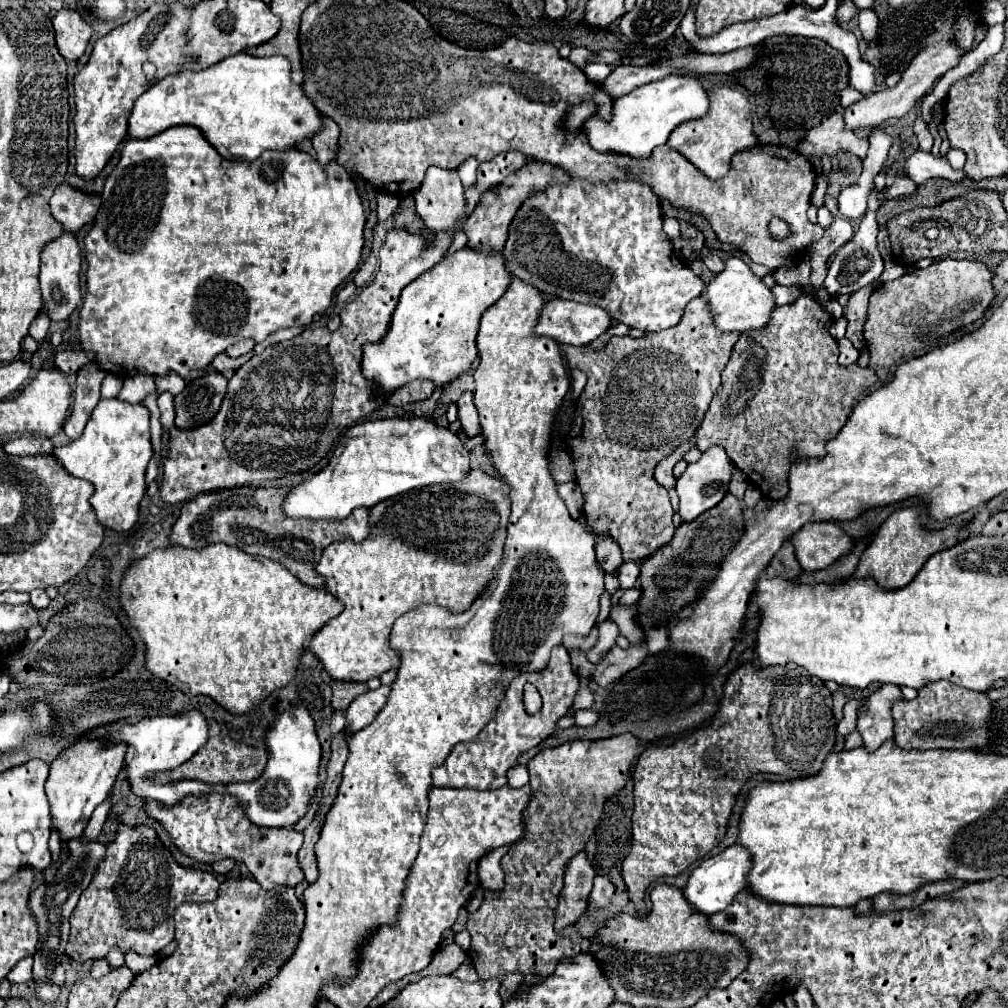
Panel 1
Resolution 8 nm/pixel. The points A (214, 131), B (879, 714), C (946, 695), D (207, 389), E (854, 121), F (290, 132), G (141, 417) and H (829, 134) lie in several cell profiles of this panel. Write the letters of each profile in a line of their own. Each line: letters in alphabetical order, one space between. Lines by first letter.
A F
B
C
D
E
G
H

